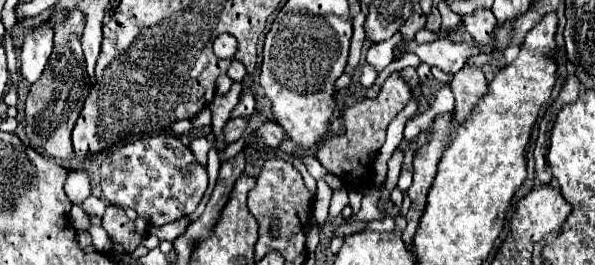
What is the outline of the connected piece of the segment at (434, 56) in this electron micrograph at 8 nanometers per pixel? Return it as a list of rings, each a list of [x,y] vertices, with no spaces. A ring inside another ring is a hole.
[[[436,39],[424,45],[416,45],[416,41],[410,41],[406,45],[398,43],[398,47],[394,49],[394,55],[398,55],[402,49],[416,51],[416,55],[424,63],[438,65],[444,73],[456,73],[458,69],[462,69],[468,57],[480,53],[480,47],[474,43],[454,43],[450,39]]]

